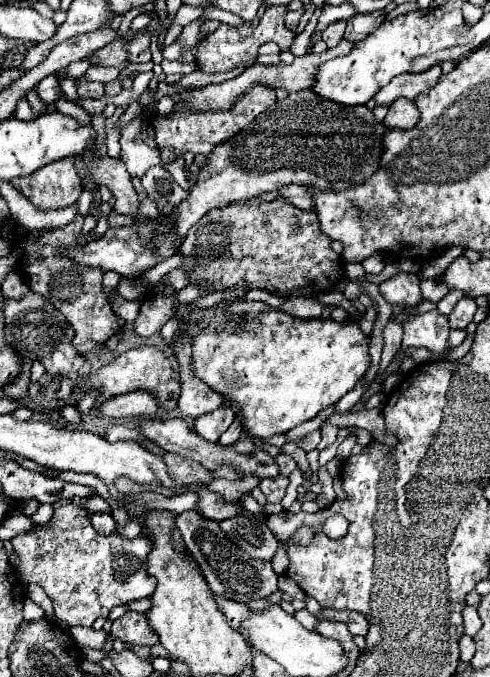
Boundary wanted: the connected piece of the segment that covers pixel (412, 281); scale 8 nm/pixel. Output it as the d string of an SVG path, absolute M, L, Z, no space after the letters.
M400 272L394 278L382 282L380 292L390 304L420 306L424 302L424 296L420 292L420 278L416 274Z

